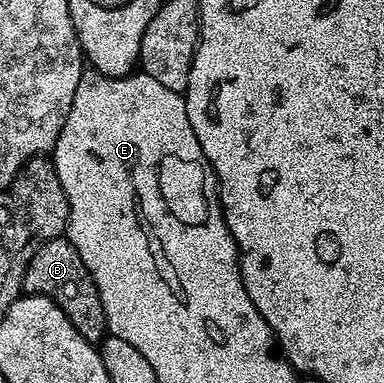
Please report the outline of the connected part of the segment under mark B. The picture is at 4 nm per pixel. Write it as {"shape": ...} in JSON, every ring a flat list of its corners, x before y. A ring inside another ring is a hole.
{"shape":[[67,238,48,240,33,256,33,261,25,269,24,291,29,294,46,296,53,300,67,314,67,318,90,342,100,342,105,339,107,329,103,302,99,298,99,290,87,270,83,266,83,258,75,250,75,246]]}

